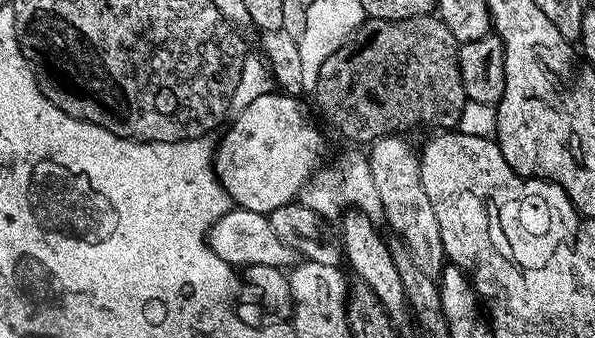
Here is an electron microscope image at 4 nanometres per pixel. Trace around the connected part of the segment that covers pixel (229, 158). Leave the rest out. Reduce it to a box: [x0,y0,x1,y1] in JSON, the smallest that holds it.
[214,93,325,216]

